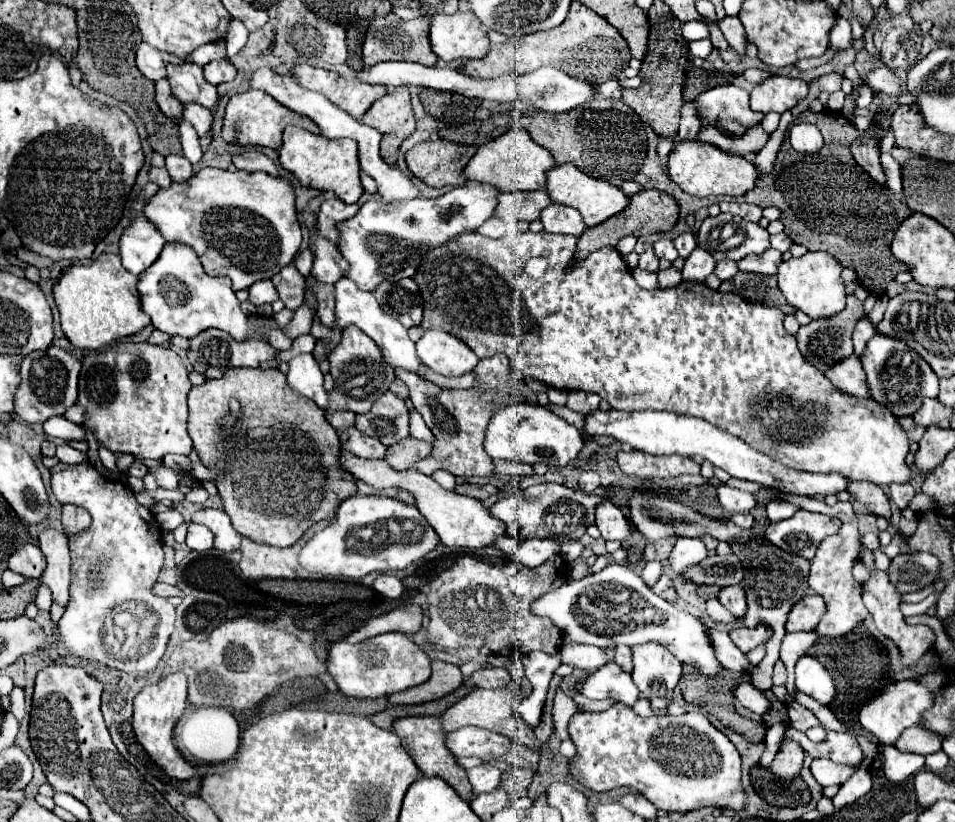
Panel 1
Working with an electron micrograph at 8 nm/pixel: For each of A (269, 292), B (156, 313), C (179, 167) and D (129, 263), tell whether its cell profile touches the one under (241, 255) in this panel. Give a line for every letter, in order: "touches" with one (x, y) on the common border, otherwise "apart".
A: touches (256, 281)
B: touches (202, 265)
C: touches (183, 180)
D: touches (154, 226)

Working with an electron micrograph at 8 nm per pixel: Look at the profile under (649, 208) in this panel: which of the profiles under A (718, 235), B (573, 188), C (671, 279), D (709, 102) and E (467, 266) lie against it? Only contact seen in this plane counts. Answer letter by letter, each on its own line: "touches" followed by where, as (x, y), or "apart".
A: apart
B: touches (611, 216)
C: apart
D: apart
E: touches (595, 250)

